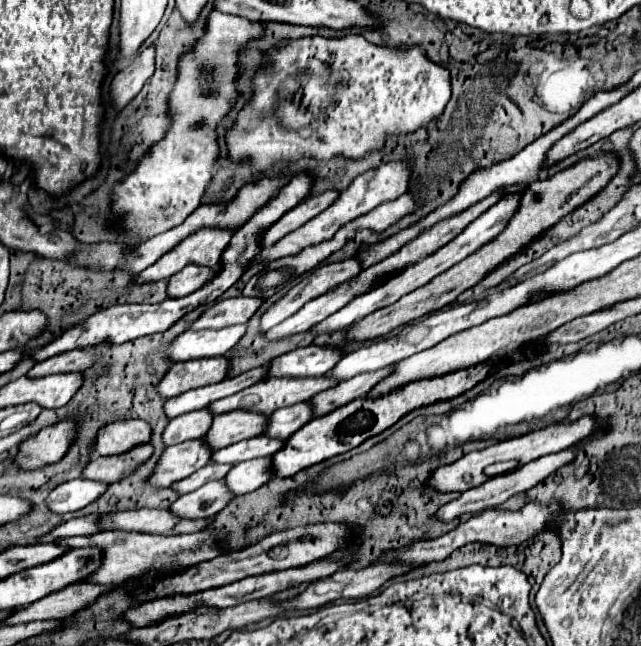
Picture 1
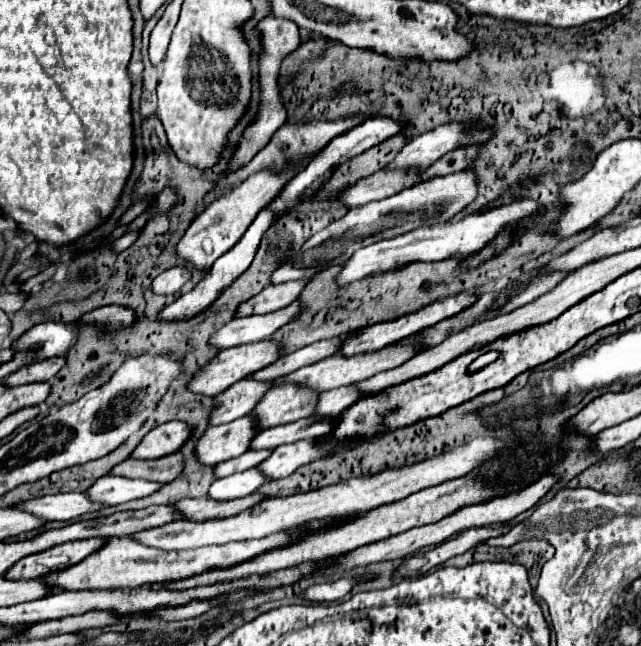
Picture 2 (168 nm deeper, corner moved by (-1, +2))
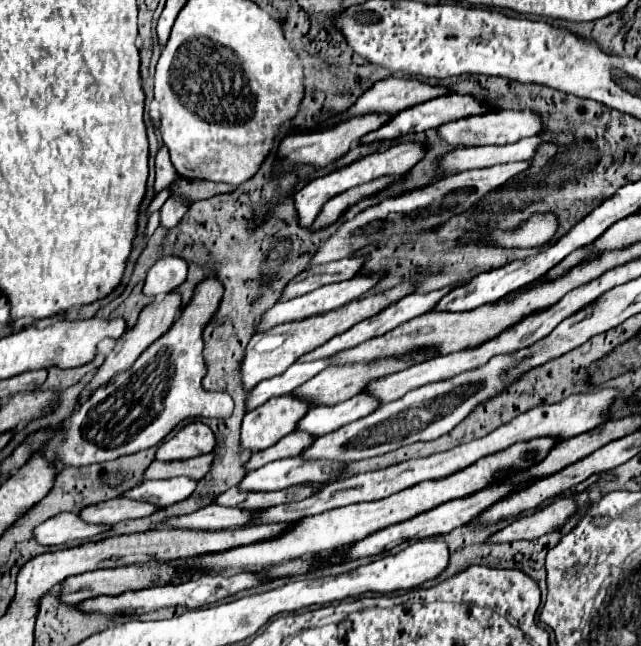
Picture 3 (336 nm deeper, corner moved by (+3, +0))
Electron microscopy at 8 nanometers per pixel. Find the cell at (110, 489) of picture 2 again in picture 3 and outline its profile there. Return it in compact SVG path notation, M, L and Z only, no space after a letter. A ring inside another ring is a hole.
M173 477L165 481L143 481L139 487L127 491L125 497L137 499L137 501L159 503L167 507L167 505L187 499L195 491L195 487L197 487L197 481L187 479L187 477Z

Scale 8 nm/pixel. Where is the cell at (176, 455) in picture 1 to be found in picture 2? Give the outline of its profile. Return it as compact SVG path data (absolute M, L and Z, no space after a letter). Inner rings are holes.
M245 415L237 421L207 427L195 445L195 455L201 465L217 465L233 457L243 455L249 449L249 441L255 437L253 417Z

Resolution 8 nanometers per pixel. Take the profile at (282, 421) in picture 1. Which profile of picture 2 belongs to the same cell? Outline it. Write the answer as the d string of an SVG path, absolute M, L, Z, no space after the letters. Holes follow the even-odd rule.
M351 385L331 389L331 391L323 391L323 393L317 395L317 405L315 405L313 415L321 417L321 419L329 419L333 415L339 415L343 409L347 409L349 405L353 405L361 397L365 397L365 393L359 393Z

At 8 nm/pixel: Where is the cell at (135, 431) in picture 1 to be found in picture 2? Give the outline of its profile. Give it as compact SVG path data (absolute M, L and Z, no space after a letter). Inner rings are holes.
M169 421L151 429L141 443L135 447L131 457L135 459L157 459L175 453L189 437L189 427L183 421Z

